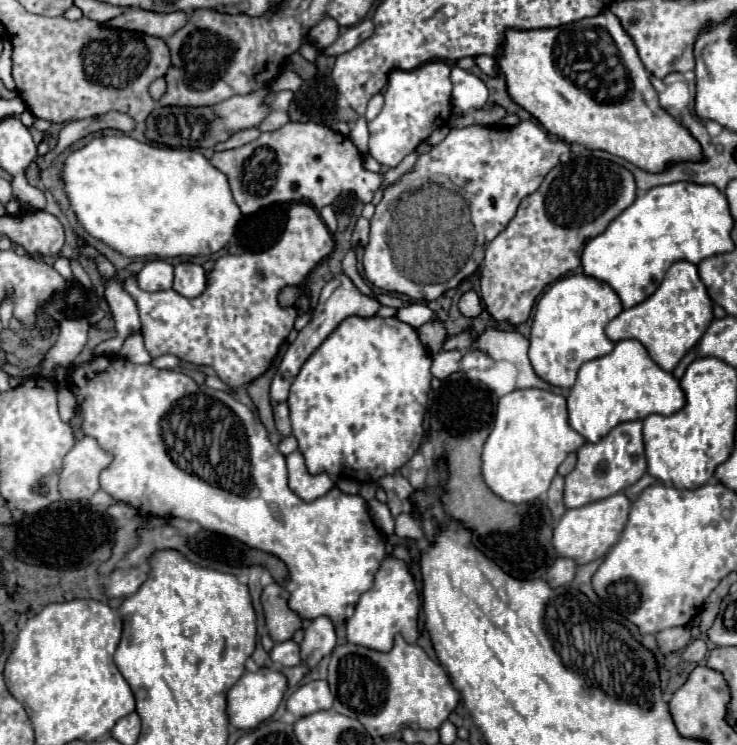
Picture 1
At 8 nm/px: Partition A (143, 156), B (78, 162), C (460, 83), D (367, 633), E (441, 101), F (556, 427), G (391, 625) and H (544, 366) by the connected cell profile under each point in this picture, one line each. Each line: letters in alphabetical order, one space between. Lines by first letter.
A B
C
D G
E
F
H

